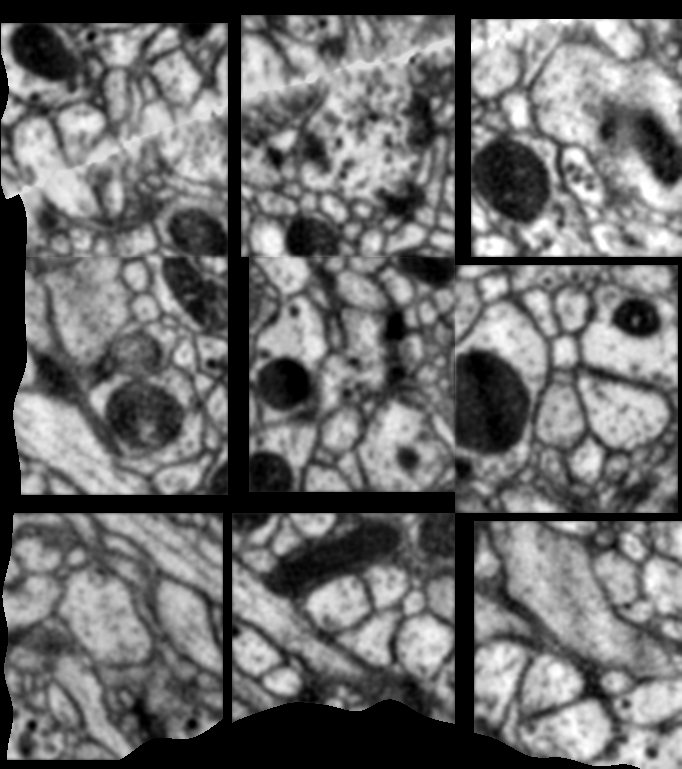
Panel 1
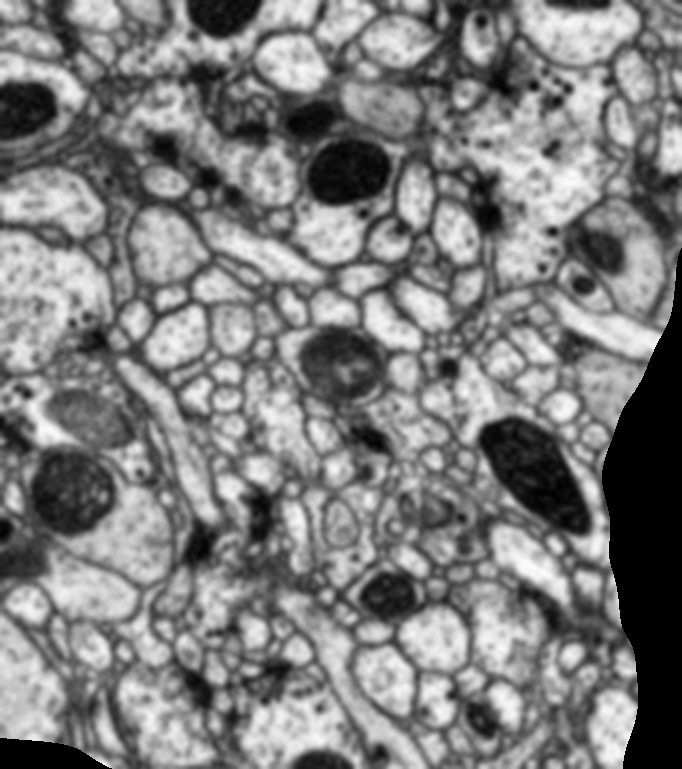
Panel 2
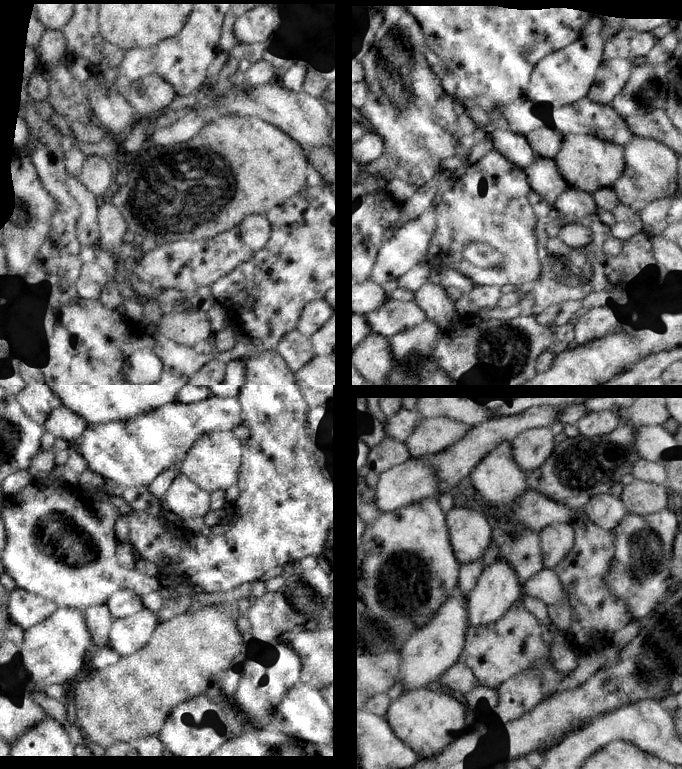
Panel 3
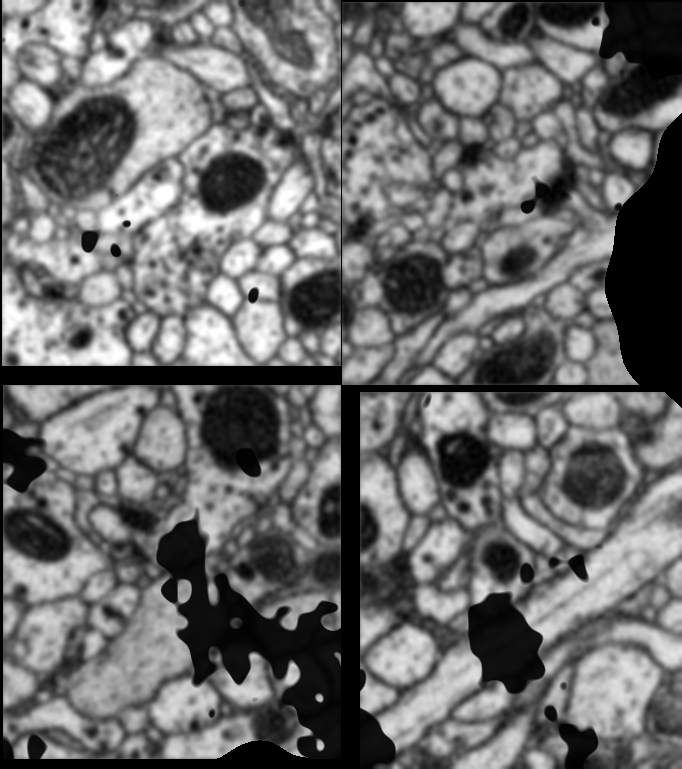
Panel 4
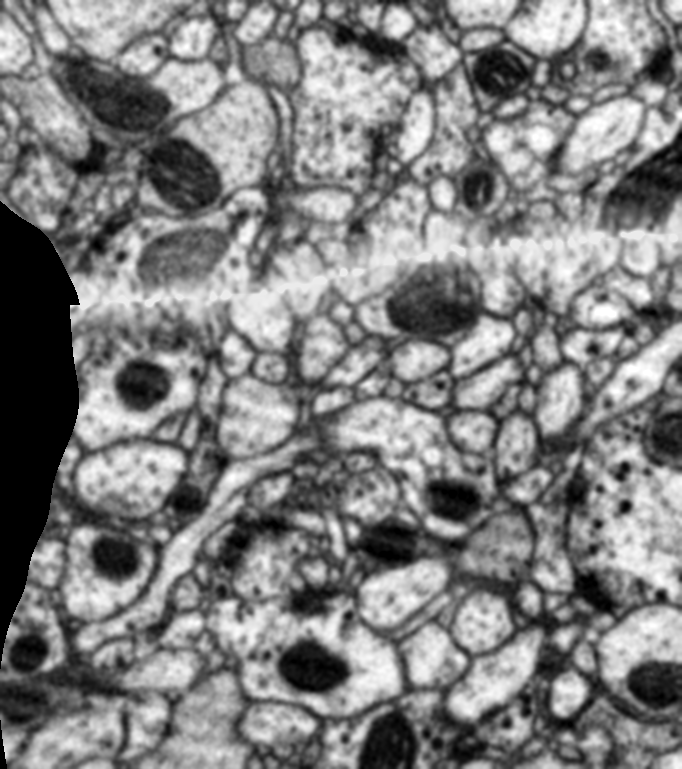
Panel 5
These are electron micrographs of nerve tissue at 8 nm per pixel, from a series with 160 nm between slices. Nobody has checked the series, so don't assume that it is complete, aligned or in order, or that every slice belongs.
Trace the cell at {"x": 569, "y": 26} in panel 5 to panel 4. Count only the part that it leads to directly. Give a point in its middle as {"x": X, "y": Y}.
{"x": 466, "y": 89}

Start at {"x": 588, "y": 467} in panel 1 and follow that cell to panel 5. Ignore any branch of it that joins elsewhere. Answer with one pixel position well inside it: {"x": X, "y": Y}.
{"x": 272, "y": 491}

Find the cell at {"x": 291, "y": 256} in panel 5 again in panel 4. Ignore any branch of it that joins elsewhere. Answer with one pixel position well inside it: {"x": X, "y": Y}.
{"x": 222, "y": 293}

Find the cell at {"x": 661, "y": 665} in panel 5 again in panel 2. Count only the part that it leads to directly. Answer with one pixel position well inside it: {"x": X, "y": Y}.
{"x": 567, "y": 9}

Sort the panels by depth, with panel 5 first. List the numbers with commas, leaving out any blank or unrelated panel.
5, 2, 3, 4, 1

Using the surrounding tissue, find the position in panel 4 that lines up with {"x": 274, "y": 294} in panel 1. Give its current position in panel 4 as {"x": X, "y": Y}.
{"x": 471, "y": 364}

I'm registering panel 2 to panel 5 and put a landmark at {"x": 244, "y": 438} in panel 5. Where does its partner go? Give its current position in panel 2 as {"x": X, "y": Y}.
{"x": 148, "y": 232}

